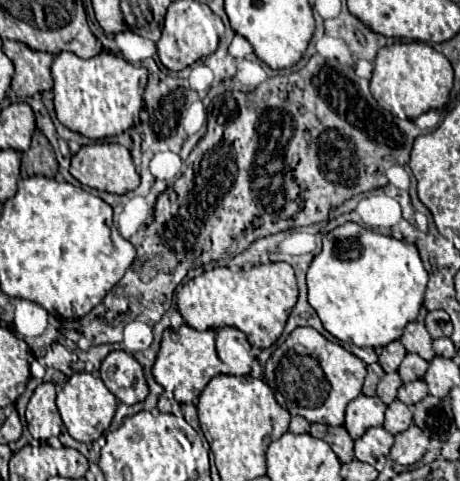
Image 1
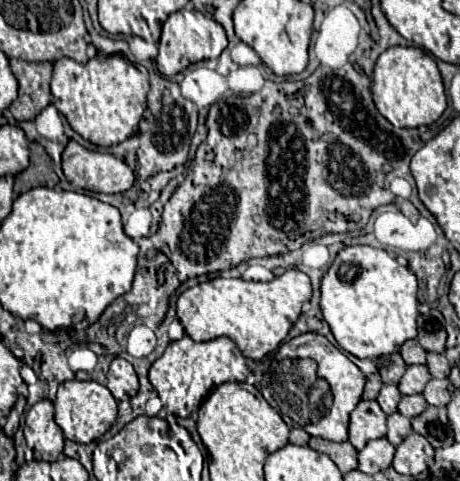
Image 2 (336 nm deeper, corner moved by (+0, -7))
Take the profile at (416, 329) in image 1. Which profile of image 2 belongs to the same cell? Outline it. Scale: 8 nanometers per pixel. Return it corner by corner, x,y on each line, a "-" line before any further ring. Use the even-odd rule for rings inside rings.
406,340
400,346
400,354
406,364
426,364
426,350
416,340

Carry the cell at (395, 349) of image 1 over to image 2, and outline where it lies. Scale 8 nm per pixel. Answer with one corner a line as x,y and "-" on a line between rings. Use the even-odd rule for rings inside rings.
392,352
388,356
382,356
376,360
376,364
378,364
378,370
382,374
384,384
398,384
404,370
406,370
406,362
402,360
400,352

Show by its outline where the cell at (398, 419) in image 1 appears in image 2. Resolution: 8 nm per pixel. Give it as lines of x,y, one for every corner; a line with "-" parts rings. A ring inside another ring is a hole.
394,412
394,414
388,416
388,434
386,434
386,438
390,440
390,444
398,446
410,432
412,432
412,424
406,416
402,416
400,412

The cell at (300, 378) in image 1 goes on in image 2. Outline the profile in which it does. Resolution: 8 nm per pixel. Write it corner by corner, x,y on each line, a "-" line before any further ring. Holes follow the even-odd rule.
308,332
282,344
262,378
266,402
282,416
304,428
310,436
332,442
348,440
350,412
362,398
364,374
334,344
316,332

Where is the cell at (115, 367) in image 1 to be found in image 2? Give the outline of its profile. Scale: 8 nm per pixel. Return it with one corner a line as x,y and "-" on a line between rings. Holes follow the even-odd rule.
116,356
110,364
106,386
118,402
134,398
138,394
138,376
136,376
132,364
128,360

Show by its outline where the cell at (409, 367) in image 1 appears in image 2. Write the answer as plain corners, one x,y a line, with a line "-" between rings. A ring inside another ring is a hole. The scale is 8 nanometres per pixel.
408,366
402,380
398,382
398,388
402,394
420,394
430,378
432,376
426,366

